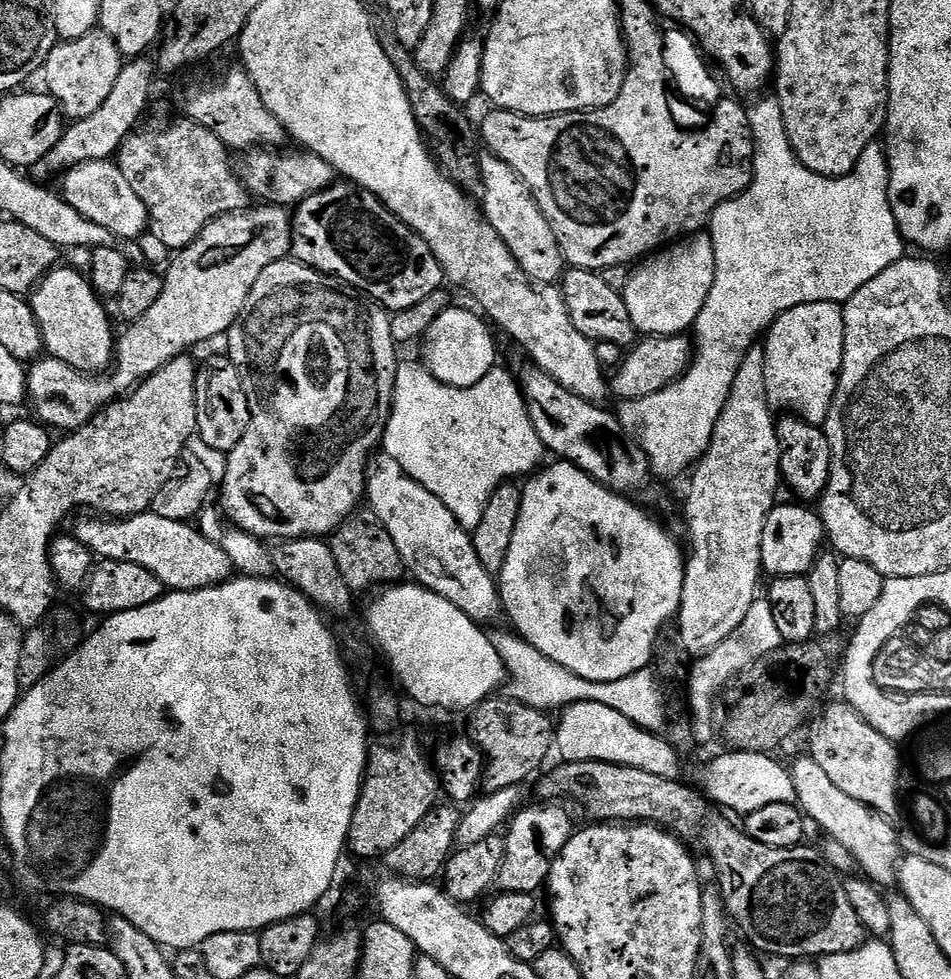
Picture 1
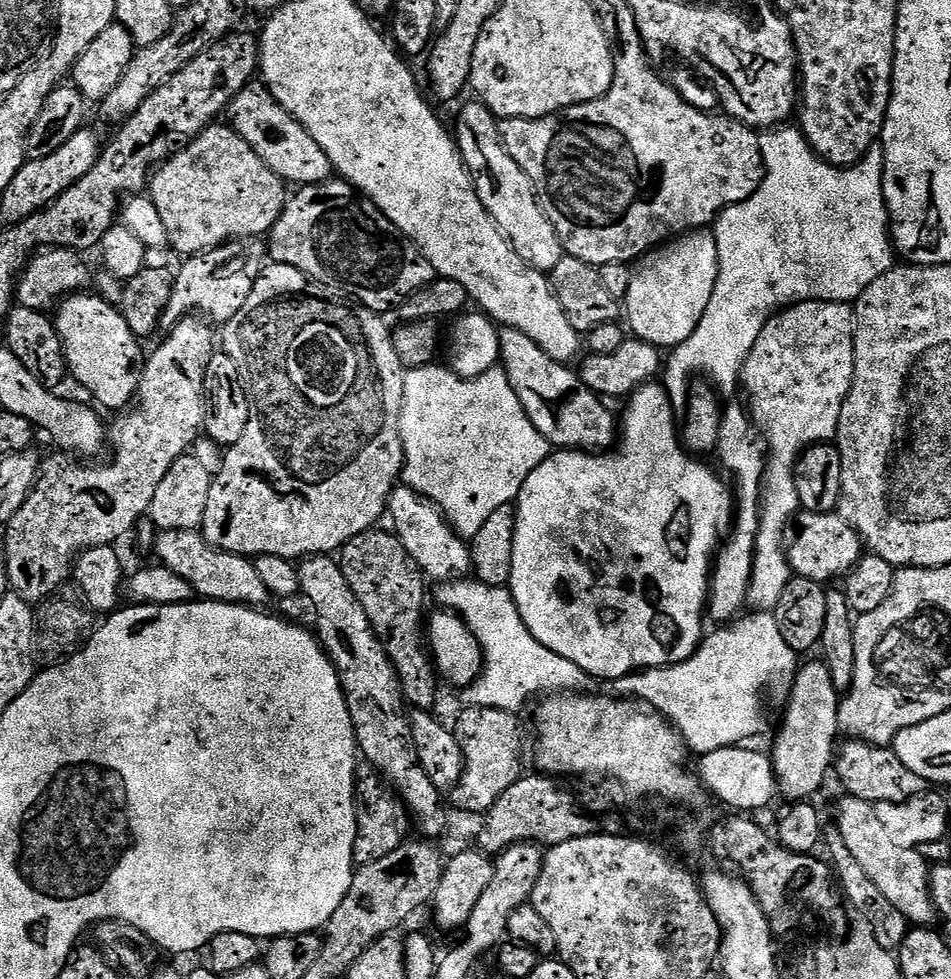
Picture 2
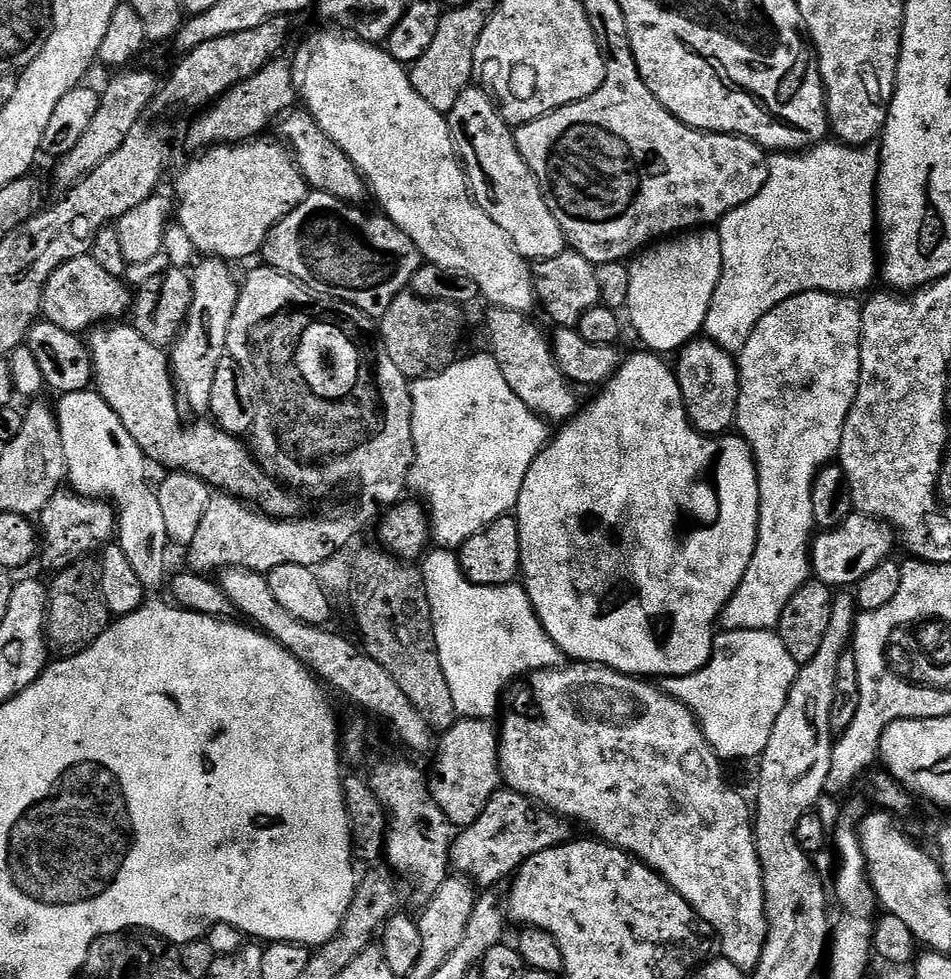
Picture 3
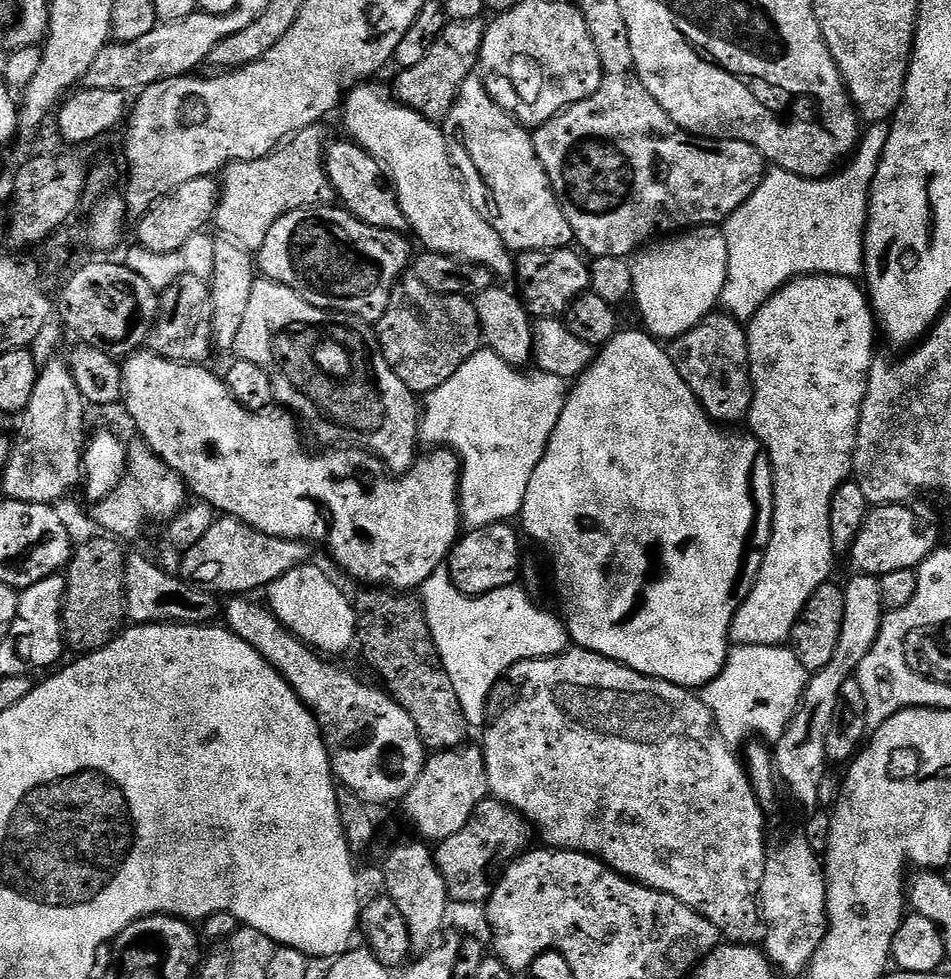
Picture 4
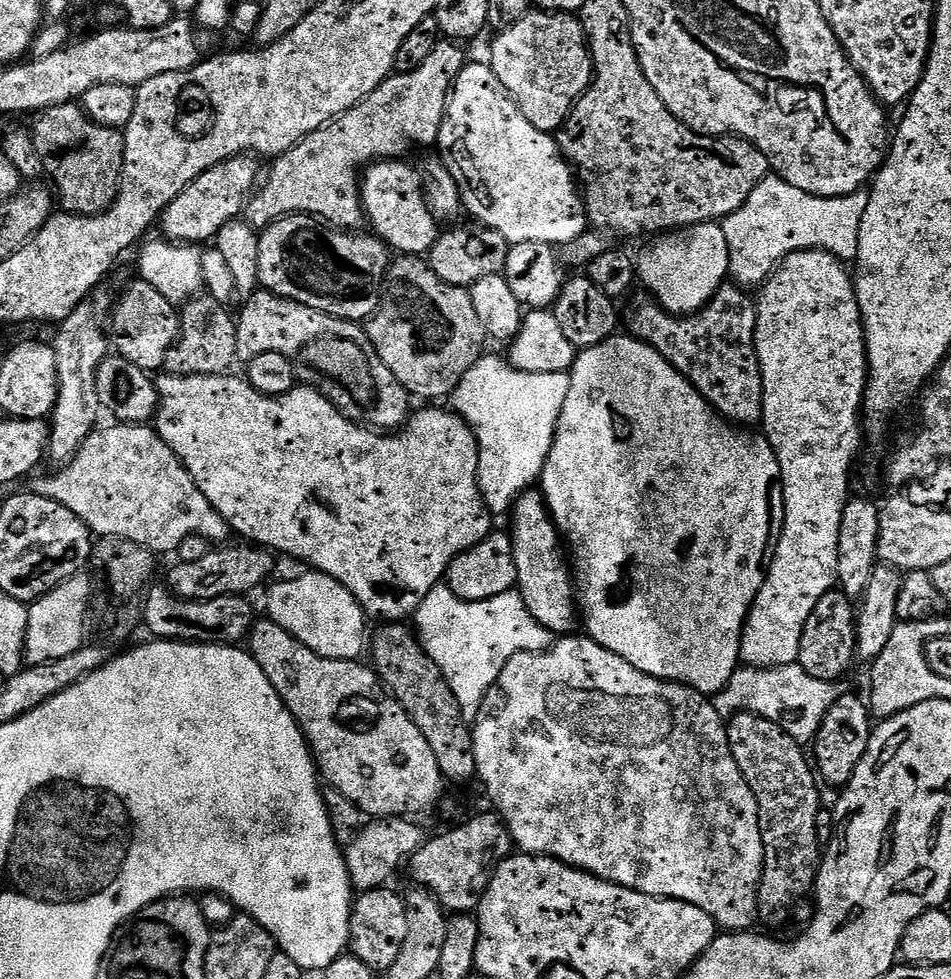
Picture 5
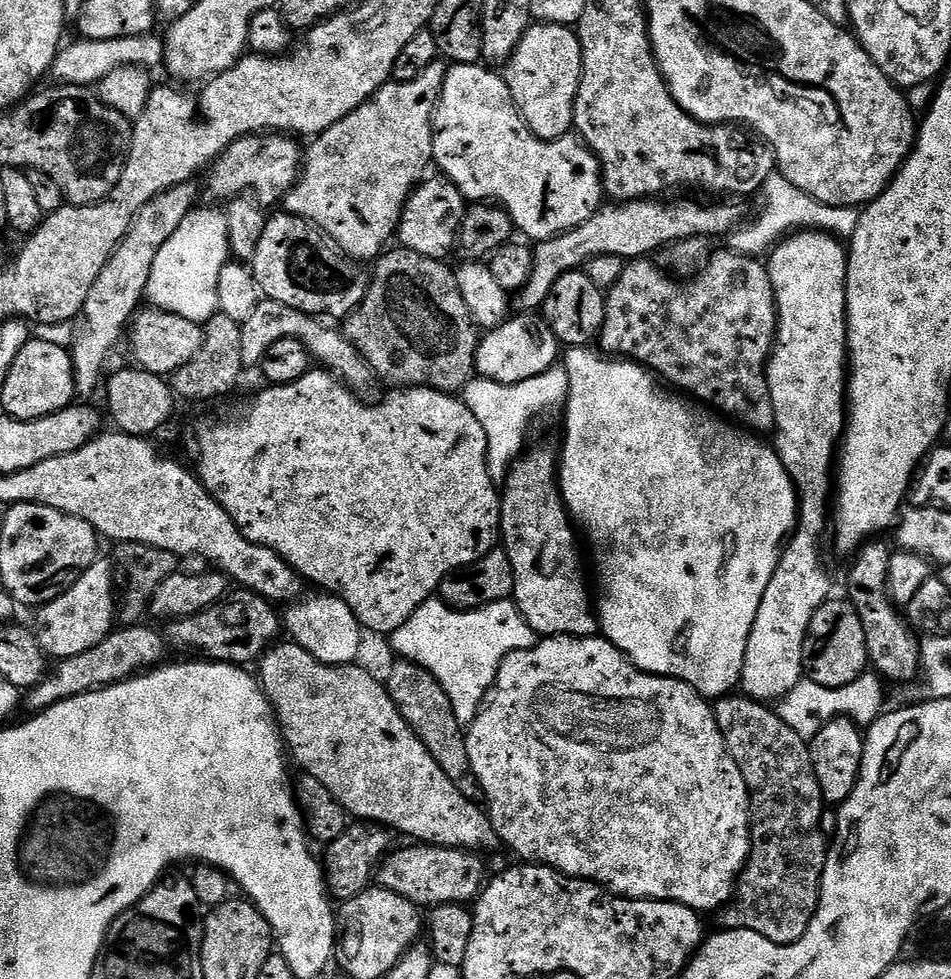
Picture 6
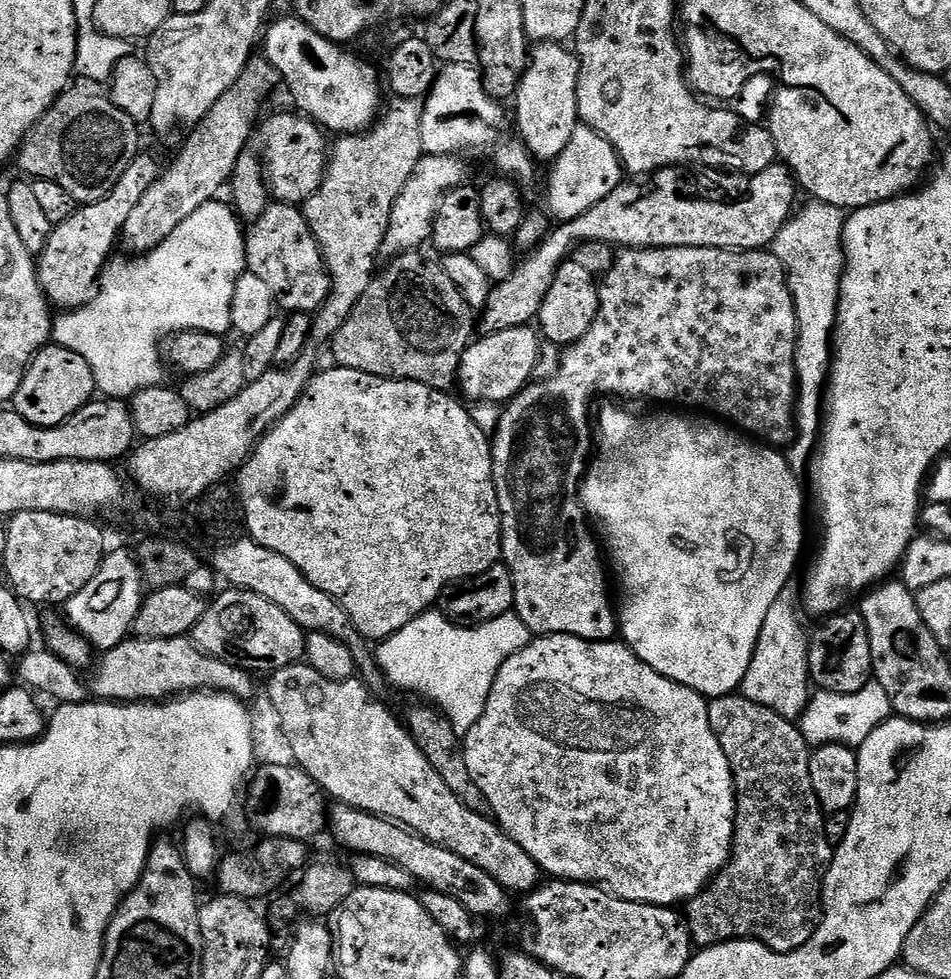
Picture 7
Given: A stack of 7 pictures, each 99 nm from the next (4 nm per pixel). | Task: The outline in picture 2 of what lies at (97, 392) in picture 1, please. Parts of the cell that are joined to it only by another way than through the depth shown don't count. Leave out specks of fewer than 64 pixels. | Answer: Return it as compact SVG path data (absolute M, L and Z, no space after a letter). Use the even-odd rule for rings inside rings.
M260 238L237 240L198 256L189 256L183 263L180 272L178 268L175 273L170 302L160 317L159 327L164 330L170 330L179 320L193 314L219 322L234 318L234 314L246 306L246 298L250 298L250 290L254 290L254 282L260 277L260 270L266 263L266 244Z

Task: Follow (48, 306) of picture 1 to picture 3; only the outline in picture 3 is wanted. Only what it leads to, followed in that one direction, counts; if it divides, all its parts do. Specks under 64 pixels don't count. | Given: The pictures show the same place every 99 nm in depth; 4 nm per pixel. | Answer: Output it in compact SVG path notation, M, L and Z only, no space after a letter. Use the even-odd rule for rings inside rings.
M125 324L97 327L87 337L86 347L92 357L95 390L118 414L122 425L126 426L149 461L156 463L157 460L168 470L197 476L221 493L251 502L266 516L291 517L296 502L291 496L293 493L258 465L249 445L241 437L231 436L215 422L204 421L204 418L197 419L200 420L197 424L180 421L180 412L176 409L178 392L172 379L169 353L146 342L135 326Z

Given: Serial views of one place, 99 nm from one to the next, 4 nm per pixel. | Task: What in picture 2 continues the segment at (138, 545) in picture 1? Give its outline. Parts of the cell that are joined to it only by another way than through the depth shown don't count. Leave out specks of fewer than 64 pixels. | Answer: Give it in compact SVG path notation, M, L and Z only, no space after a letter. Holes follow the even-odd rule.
M161 531L155 537L155 550L157 558L160 559L157 561L163 567L174 570L178 578L184 578L197 597L258 609L263 609L267 605L264 603L270 600L268 587L258 574L255 559L218 550L210 546L210 542L206 542L206 538L199 531Z

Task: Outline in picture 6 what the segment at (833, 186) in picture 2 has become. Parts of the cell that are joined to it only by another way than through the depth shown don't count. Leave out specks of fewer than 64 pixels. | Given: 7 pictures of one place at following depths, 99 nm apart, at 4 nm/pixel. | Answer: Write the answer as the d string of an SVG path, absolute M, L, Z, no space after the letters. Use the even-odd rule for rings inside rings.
M779 174L766 178L762 189L763 196L764 205L761 206L756 220L750 221L751 219L749 219L747 222L741 223L740 227L732 229L727 237L727 247L731 251L739 252L741 256L763 257L785 236L797 230L815 230L827 232L837 238L850 238L860 221L860 208L839 208L818 202L814 198L802 194L802 190L798 190L798 186L794 186L785 176Z

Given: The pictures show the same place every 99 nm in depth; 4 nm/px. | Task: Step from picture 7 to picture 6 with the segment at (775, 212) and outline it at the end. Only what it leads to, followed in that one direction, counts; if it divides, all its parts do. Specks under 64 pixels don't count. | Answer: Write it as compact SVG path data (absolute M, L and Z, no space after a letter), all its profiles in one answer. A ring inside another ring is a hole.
M664 198L647 200L625 200L608 202L594 213L582 226L574 226L569 232L558 234L549 240L539 241L532 248L532 269L526 284L515 293L514 308L520 314L536 314L543 309L554 282L567 272L583 269L588 260L596 256L618 256L624 262L651 257L665 246L678 240L727 237L732 229L739 228L745 219L743 203L699 204L696 200L672 200L667 204Z

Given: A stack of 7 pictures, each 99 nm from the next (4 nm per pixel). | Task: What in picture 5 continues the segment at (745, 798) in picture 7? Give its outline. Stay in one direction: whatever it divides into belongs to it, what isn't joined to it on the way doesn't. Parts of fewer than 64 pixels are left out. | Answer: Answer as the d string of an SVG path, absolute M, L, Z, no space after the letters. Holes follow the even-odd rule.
M737 712L727 721L727 725L728 741L730 742L730 750L734 754L734 762L738 762L738 770L742 770L742 778L746 778L746 782L758 802L758 810L760 811L760 829L762 830L762 842L764 843L764 869L762 870L762 878L760 879L759 919L761 921L765 920L768 924L784 924L788 920L788 915L792 912L792 907L794 907L807 892L809 895L809 893L815 889L816 874L820 871L822 841L818 838L816 831L818 830L818 814L822 811L822 804L820 804L820 792L816 789L818 776L814 771L813 765L810 763L809 757L806 755L805 749L793 736L786 734L786 730L782 730L782 726L778 726L774 722L770 722L761 716L755 716L753 712Z

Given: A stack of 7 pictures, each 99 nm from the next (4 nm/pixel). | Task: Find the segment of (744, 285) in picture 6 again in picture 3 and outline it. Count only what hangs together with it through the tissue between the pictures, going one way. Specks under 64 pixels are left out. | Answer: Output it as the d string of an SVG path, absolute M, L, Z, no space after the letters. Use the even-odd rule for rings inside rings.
M697 338L685 344L679 349L679 356L680 361L674 364L674 371L692 424L706 436L725 435L736 423L740 397L737 357L707 338Z

